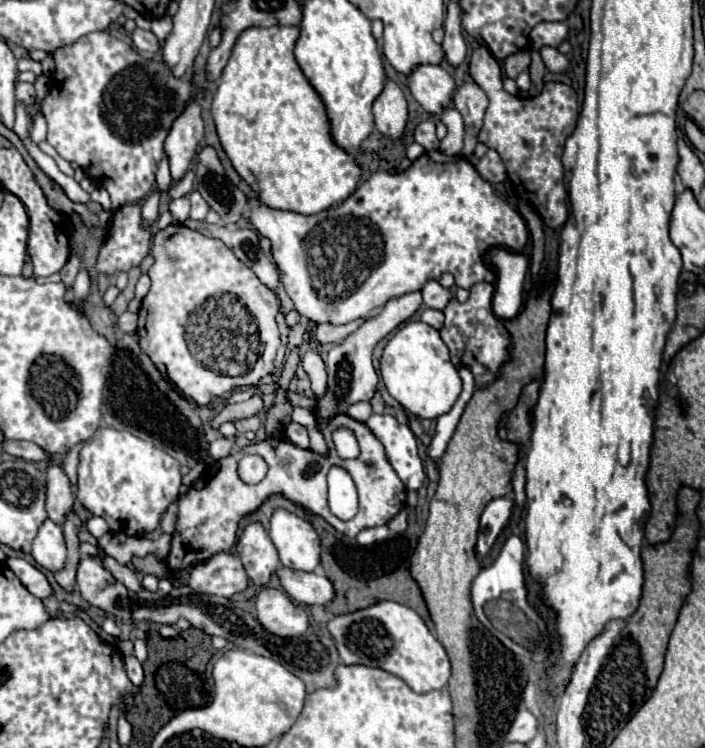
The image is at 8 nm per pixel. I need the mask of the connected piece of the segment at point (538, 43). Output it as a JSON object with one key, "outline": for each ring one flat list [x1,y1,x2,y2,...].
{"outline":[[540,23,530,31,532,49,542,47,558,47,564,39,568,39,568,25,566,23]]}

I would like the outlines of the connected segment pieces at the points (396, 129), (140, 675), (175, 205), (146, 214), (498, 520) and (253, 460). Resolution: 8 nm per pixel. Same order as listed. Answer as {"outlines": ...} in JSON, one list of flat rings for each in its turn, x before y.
{"outlines":[[[386,79,382,93,376,97,372,105,372,113,376,129,382,135,390,139,398,139,402,135,408,119,408,109,402,89,392,79]],[[126,655,126,657,124,657,124,667,126,667,128,679,130,679,136,687,142,685,142,681,144,681,144,671,142,671,140,661,138,661,134,655]],[[188,197,172,199,170,201,170,211,174,215,174,223,184,223,188,219,188,213,190,213,190,201,188,201]],[[154,191,146,197,146,201,142,203,142,221,146,227,154,227,156,219,158,219,158,199,160,199,160,191]],[[492,499,482,515,480,515,480,529,478,529,478,541,476,541,476,557,482,559,490,547,494,545,500,531,504,529,504,525,508,523,510,515,512,515,512,505,514,501,510,499]],[[244,455,242,461,240,461,240,465,238,465,238,473,240,473,242,481,252,483,252,485,258,483,258,481,262,481,264,475,266,475,266,471,268,471,268,467,266,467,264,459,258,457,258,455]]]}

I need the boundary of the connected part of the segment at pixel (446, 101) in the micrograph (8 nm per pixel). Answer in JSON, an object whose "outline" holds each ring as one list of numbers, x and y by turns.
{"outline":[[420,65,408,77,408,89,426,113,440,115,446,107,450,107,456,83,444,67]]}

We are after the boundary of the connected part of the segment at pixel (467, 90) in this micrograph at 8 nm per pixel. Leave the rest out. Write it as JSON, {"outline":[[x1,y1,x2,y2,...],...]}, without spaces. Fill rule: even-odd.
{"outline":[[464,83,454,93,454,107,464,117,464,125,466,125,464,155,470,157,478,143,478,131,482,127,484,111,488,107,488,97,476,83]]}

